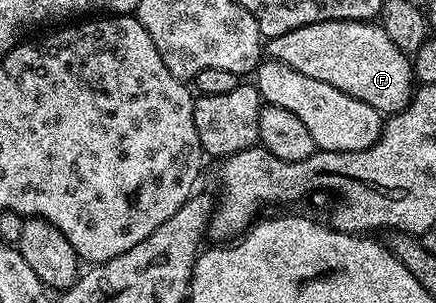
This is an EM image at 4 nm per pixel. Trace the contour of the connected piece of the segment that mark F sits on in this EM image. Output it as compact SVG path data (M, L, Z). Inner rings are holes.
M325 20L324 22L318 22L317 24L305 24L305 28L293 28L293 32L285 32L282 36L273 36L272 38L266 39L265 54L270 61L285 64L289 68L293 68L293 72L301 72L301 76L313 76L313 80L321 80L325 84L337 88L337 92L345 92L349 96L353 96L357 100L369 104L383 116L390 116L404 110L404 108L410 104L411 98L415 95L417 89L417 79L412 59L404 52L404 50L397 48L397 44L393 44L393 40L389 40L389 32L385 32L382 25L376 24L374 21Z

